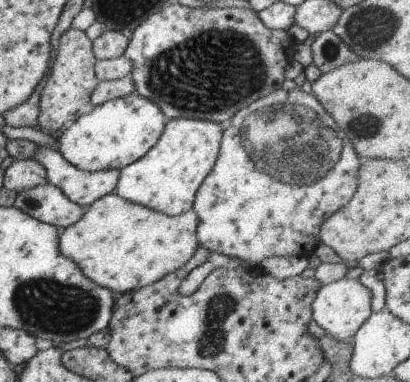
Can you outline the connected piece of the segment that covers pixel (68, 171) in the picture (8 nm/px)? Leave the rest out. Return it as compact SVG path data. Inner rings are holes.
M37 146L35 155L30 159L36 159L45 168L48 183L57 186L68 200L79 204L85 210L95 200L115 190L119 175L118 169L106 169L98 172L80 170L73 167L59 152L40 146Z

